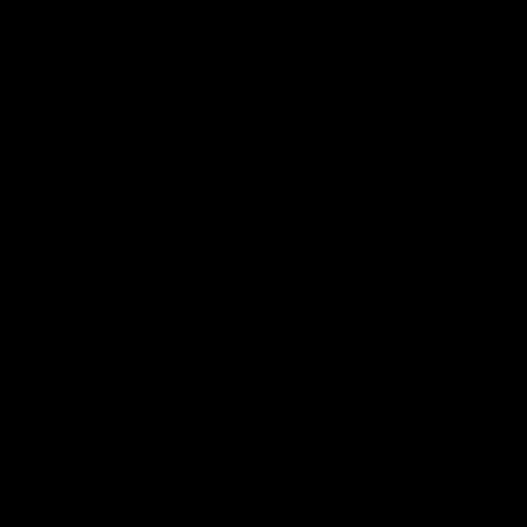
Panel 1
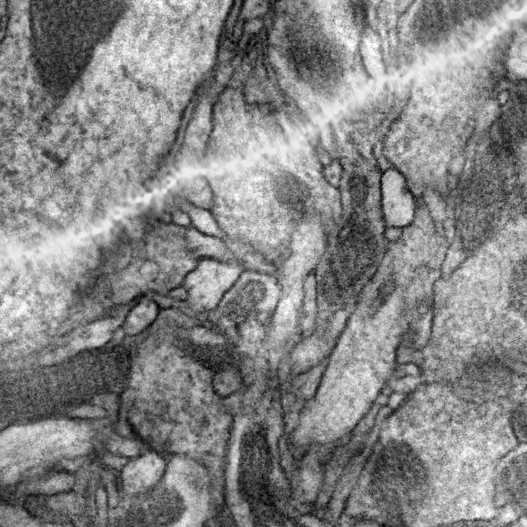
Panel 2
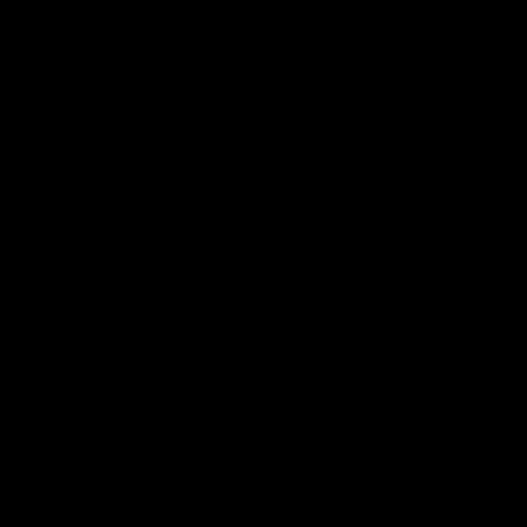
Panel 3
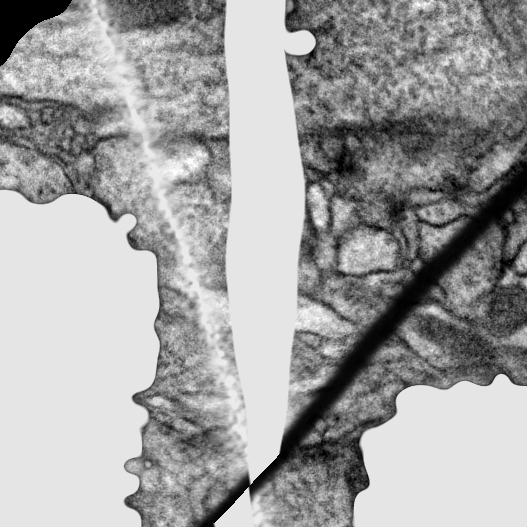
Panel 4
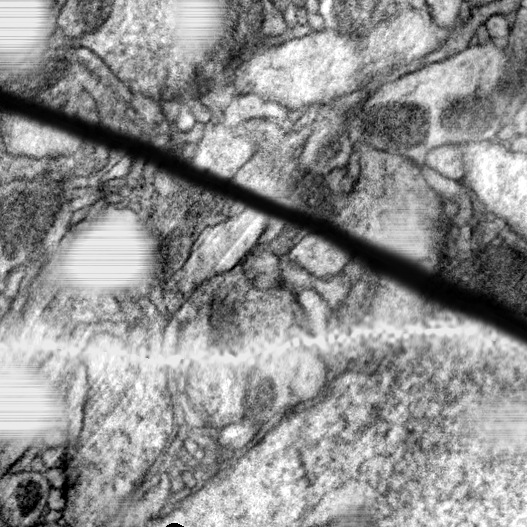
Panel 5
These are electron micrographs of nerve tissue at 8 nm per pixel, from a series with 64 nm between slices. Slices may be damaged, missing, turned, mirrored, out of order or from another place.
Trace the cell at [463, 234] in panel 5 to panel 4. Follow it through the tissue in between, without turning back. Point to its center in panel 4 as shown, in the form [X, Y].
[519, 230]

